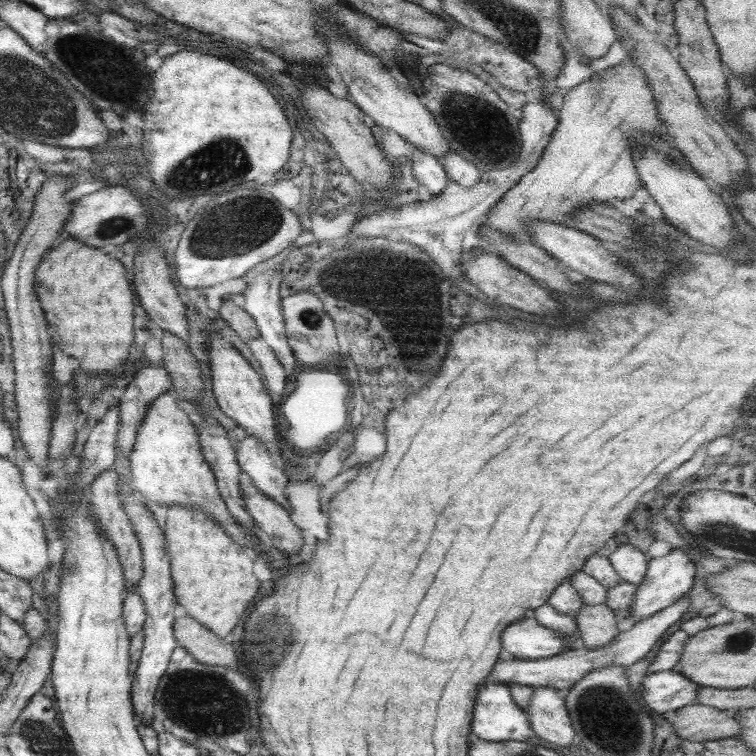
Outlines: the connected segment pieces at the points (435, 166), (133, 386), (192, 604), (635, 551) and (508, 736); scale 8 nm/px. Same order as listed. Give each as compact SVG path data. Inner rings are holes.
M418 148L411 151L410 165L413 178L423 186L432 197L447 184L442 162L433 155L425 154Z
M143 361L135 371L133 380L127 385L117 404L119 424L114 438L116 452L129 456L135 442L140 421L147 406L161 394L171 391L171 383L164 367L153 368Z
M167 505L166 520L163 524L164 542L170 564L170 577L173 583L175 604L181 614L191 617L217 638L227 636L245 608L255 600L259 581L251 571L255 558L231 541L231 537L216 525L216 522L204 514L203 510L192 507Z
M622 542L607 557L612 569L621 581L634 584L635 586L641 582L649 558L638 548Z
M488 681L479 685L477 689L470 720L470 733L478 740L492 743L506 741L528 743L534 737L526 712L512 701L508 685Z

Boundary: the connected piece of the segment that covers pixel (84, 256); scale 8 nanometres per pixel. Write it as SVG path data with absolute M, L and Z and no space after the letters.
M68 237L57 240L35 268L35 297L47 324L57 334L57 348L75 358L85 374L113 370L129 354L134 293L130 277L125 276L125 268L109 257L106 249L85 246Z

